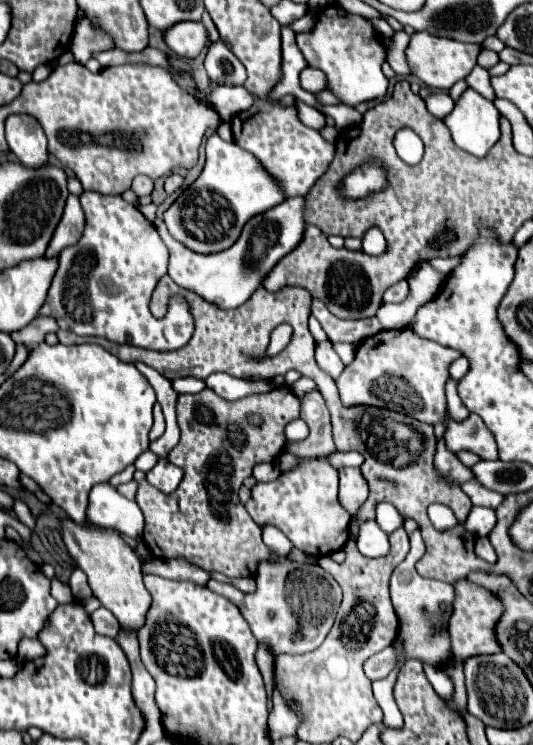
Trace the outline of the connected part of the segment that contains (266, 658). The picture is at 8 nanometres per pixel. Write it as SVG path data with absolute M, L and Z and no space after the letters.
M265 642L259 644L257 654L255 654L255 660L257 660L257 666L259 666L259 670L261 670L261 674L263 674L263 680L265 680L267 698L269 698L269 700L267 700L267 708L269 708L269 712L271 712L271 696L273 696L273 656L271 656L271 652L269 652L269 648L267 648Z

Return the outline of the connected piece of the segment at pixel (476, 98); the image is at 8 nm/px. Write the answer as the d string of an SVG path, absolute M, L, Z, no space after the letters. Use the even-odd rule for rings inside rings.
M469 88L443 122L451 130L453 142L461 150L481 158L501 136L499 118L501 114L495 104Z

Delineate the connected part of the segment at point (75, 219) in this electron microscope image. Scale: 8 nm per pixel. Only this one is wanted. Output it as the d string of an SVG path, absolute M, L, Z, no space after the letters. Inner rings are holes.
M69 194L63 218L61 218L53 238L51 238L51 244L45 252L45 256L49 256L49 258L57 256L63 248L75 244L81 238L83 228L85 228L85 214L83 214L83 208L79 204L79 196Z

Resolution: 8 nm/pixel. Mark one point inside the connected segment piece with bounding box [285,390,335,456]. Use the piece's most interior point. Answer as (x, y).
(314, 411)

